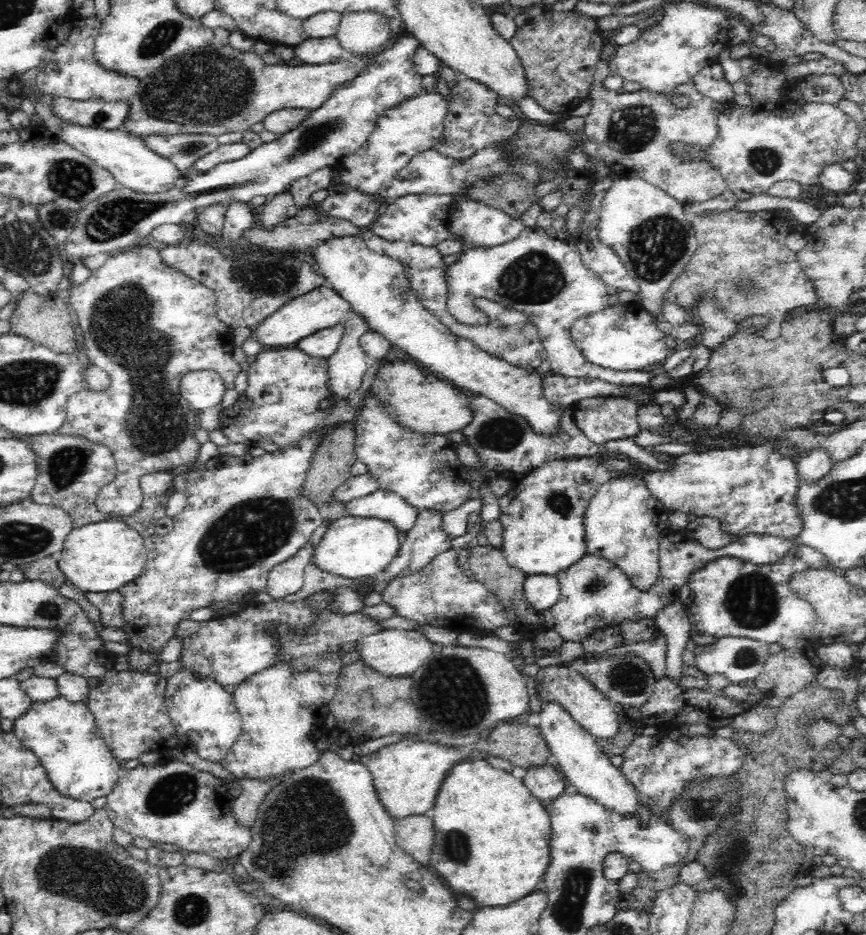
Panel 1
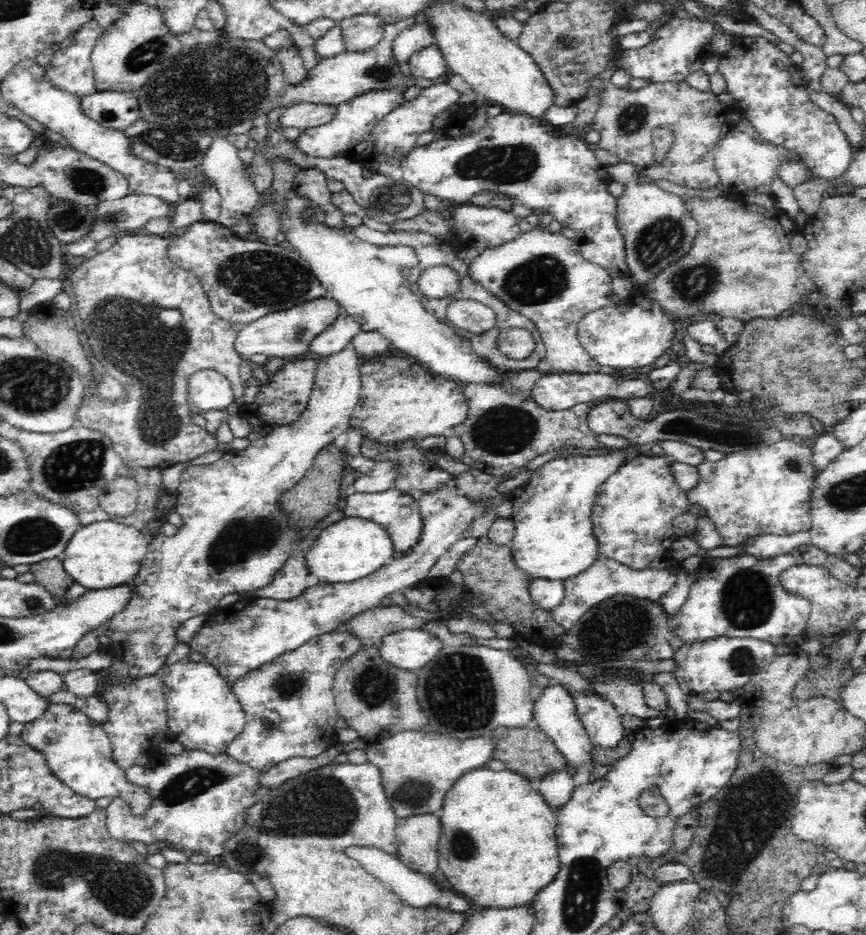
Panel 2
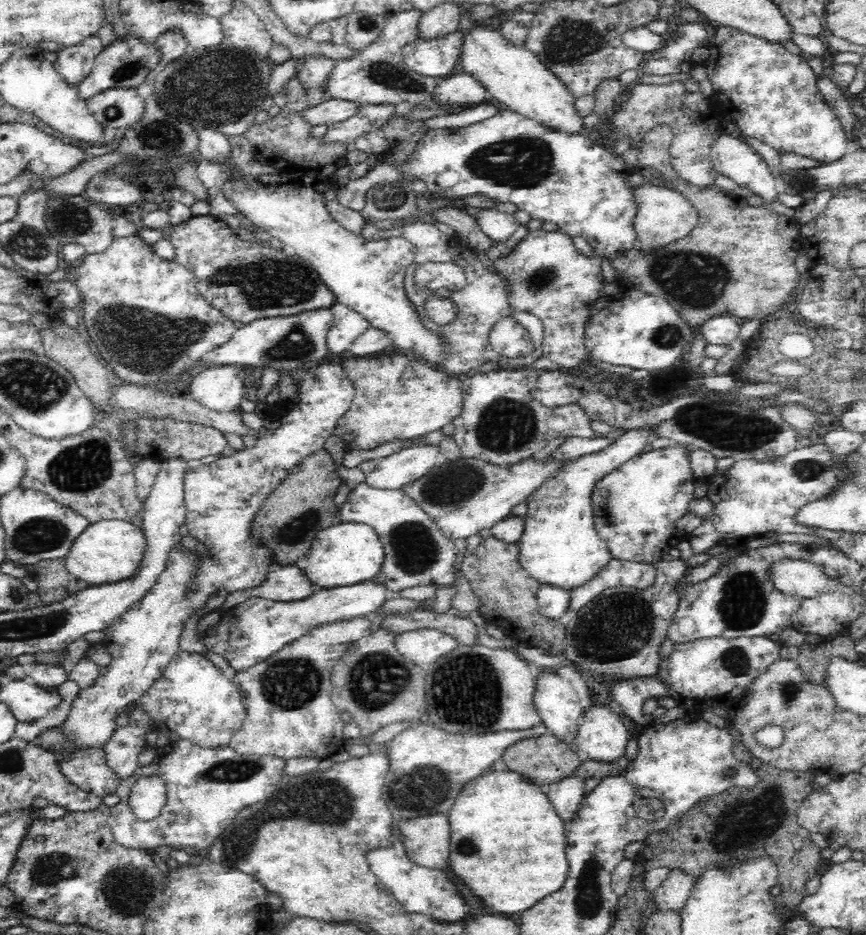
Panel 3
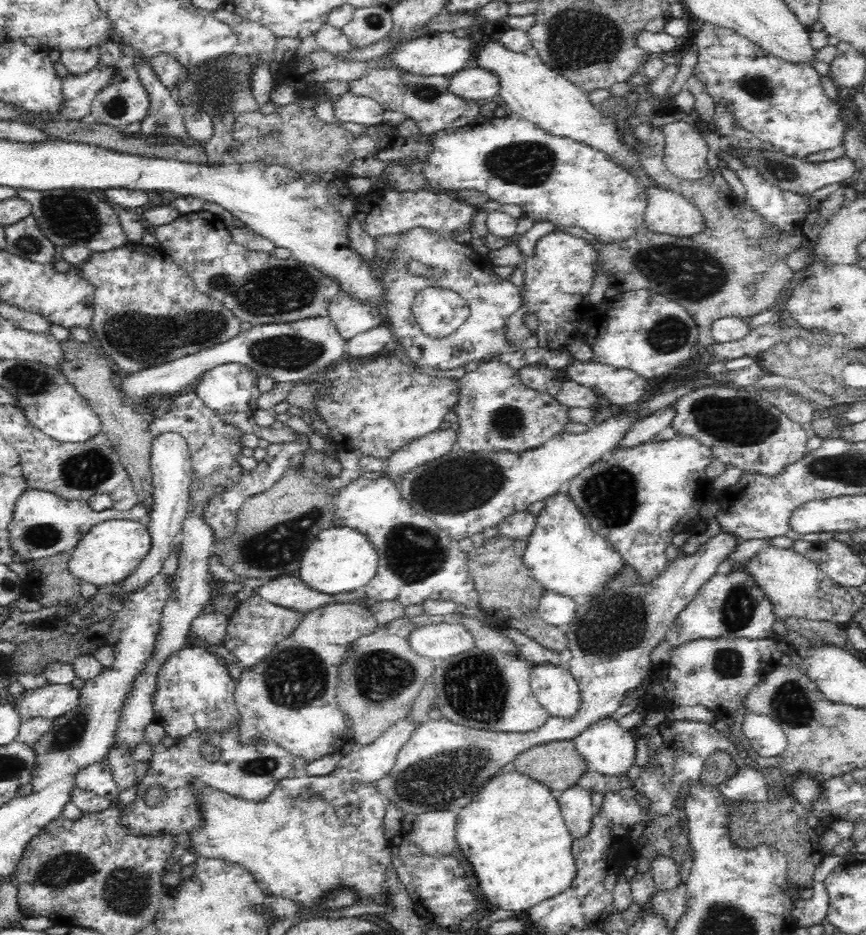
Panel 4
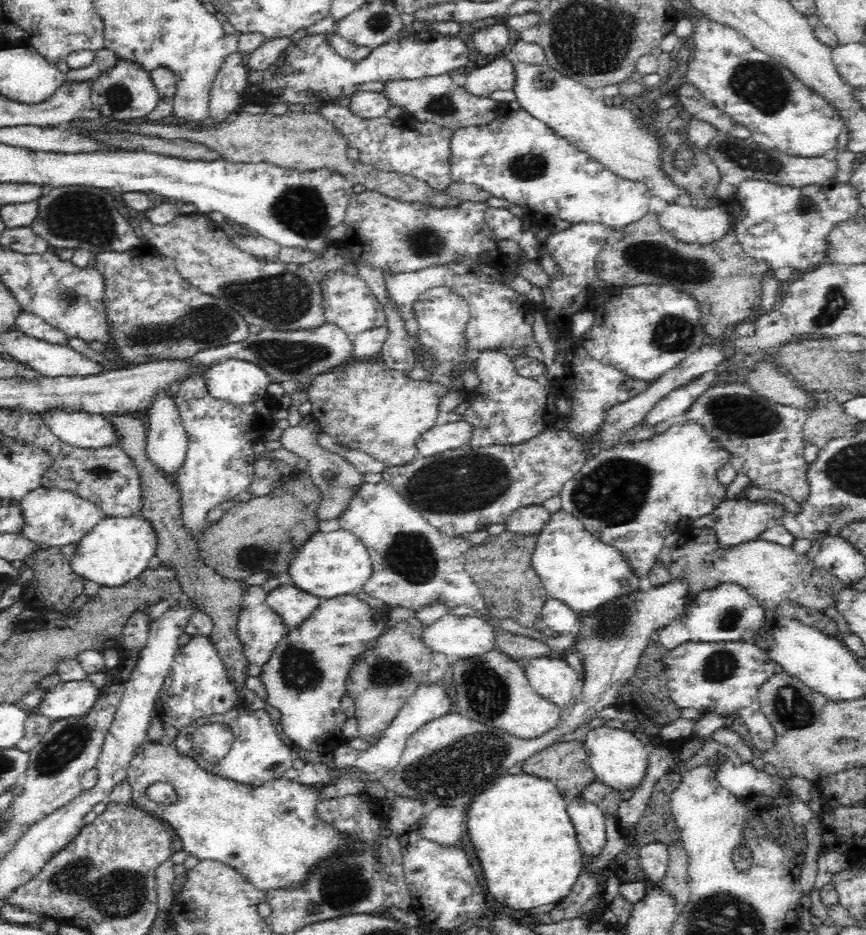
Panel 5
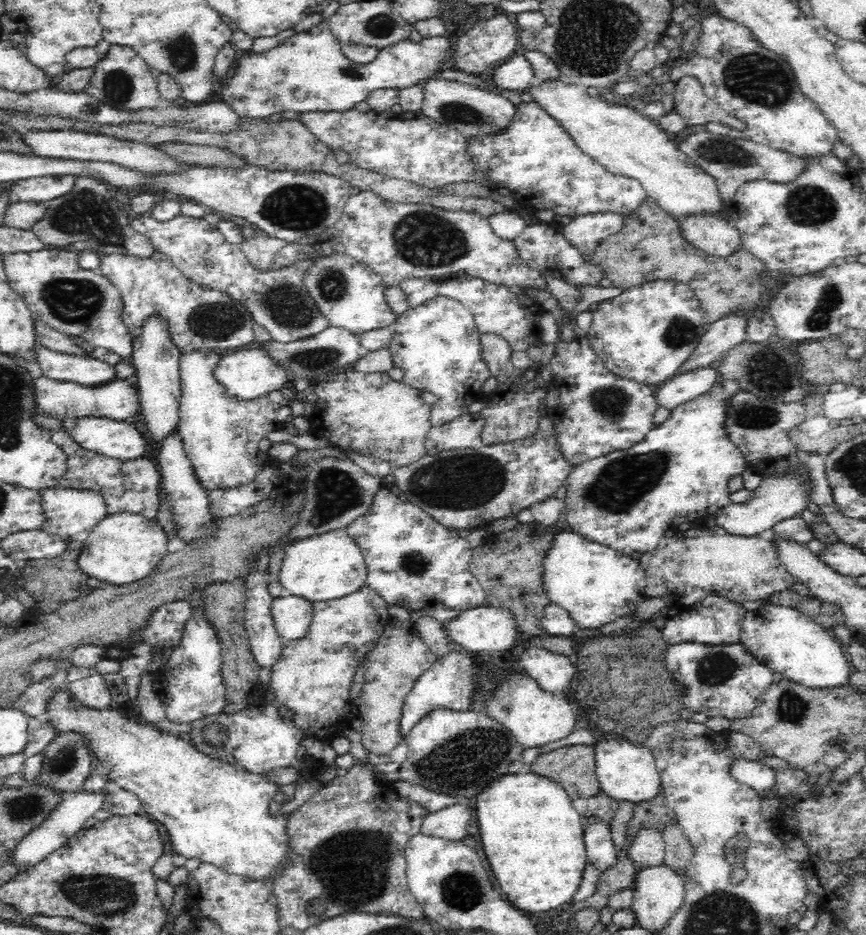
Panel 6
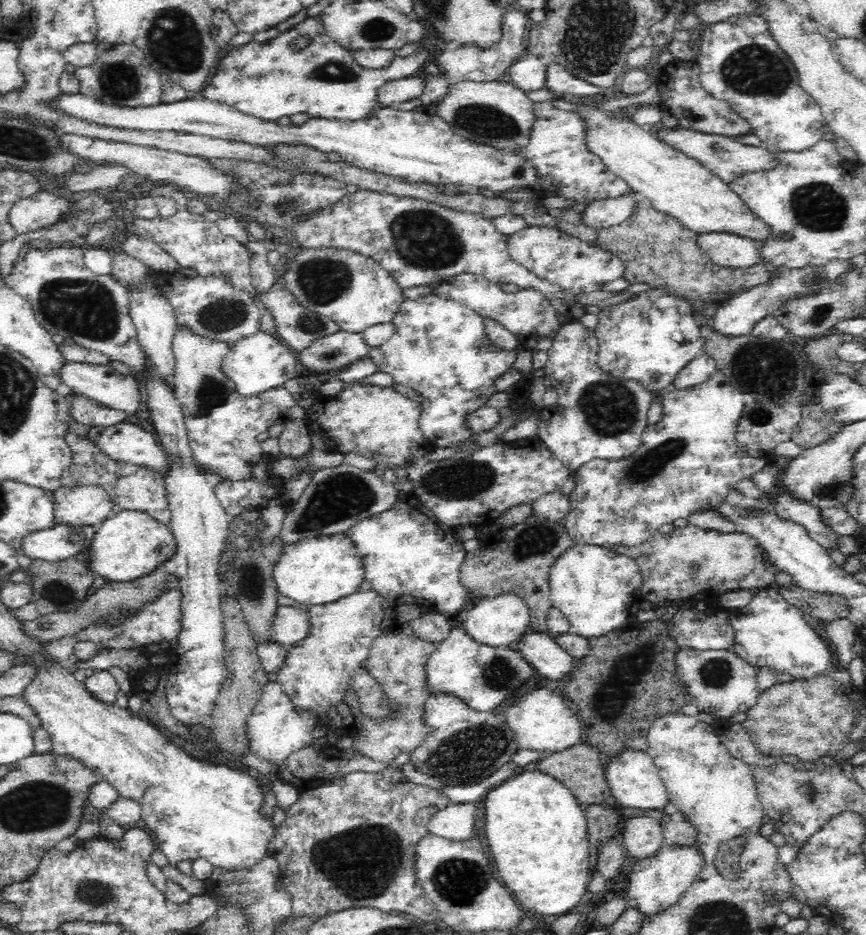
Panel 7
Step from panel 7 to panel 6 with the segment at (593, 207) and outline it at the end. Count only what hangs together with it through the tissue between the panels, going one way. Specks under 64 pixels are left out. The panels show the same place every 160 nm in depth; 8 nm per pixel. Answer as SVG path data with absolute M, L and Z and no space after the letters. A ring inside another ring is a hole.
M592 211L573 217L572 222L562 226L562 233L576 245L586 259L591 259L596 245L611 234L620 232L625 225L626 213L622 211Z

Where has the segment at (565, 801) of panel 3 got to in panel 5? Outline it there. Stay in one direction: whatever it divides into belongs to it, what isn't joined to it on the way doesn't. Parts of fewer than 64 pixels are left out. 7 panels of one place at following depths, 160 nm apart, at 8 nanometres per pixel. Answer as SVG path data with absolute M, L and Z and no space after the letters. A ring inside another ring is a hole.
M582 796L568 802L567 810L584 857L598 858L606 848L606 816Z

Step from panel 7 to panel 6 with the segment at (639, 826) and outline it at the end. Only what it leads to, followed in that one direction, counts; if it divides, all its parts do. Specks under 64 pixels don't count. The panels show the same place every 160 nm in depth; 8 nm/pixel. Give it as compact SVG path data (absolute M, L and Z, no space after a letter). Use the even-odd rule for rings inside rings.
M643 828L632 840L627 855L637 868L657 865L665 862L665 841L662 831L655 828Z

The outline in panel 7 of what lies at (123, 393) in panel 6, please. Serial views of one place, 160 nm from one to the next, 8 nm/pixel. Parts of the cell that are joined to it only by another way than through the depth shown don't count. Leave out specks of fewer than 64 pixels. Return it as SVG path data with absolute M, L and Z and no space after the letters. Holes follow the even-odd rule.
M74 393L68 397L70 405L72 405L72 418L76 422L81 422L89 427L111 428L116 424L121 424L127 418L123 412L117 412L105 406L99 406L97 402L90 400L84 395Z

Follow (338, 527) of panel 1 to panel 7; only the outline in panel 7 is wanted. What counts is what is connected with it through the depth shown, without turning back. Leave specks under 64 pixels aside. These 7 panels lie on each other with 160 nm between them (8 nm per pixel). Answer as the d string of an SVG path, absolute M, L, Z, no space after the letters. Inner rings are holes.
M343 533L301 538L284 545L280 560L274 567L273 578L279 594L311 607L336 602L356 592L364 582L365 571L358 549Z

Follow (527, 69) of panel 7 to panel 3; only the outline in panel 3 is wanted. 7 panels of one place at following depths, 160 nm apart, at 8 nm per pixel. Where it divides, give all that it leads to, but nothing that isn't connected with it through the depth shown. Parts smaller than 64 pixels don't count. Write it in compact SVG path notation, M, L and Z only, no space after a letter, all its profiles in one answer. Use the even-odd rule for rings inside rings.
M464 70L441 78L436 87L435 96L440 104L473 106L486 102L489 95L480 79Z

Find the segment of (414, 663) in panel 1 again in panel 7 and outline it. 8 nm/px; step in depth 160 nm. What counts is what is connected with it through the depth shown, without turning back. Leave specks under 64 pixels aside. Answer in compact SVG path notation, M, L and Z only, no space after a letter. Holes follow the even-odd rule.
M514 591L496 595L495 597L479 598L470 604L464 612L464 625L468 633L480 643L490 646L515 645L517 640L528 630L530 624L530 608L522 595Z

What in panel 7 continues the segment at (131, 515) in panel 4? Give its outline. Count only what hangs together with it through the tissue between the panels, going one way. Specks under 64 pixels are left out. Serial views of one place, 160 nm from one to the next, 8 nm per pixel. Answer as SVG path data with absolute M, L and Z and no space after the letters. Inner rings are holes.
M94 485L60 487L54 493L54 515L56 522L68 523L72 528L90 525L97 527L103 523L113 512L110 495L101 487Z

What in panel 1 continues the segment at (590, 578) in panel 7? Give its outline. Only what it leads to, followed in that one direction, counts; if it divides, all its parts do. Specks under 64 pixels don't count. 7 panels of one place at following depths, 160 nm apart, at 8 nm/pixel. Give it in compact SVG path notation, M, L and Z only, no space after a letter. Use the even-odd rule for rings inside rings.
M573 457L544 462L515 478L513 486L499 498L502 509L499 521L504 527L504 540L500 548L504 551L508 564L527 576L544 574L552 577L580 562L588 554L584 526L587 506L600 486L608 482L613 475L613 468L595 463L591 457Z

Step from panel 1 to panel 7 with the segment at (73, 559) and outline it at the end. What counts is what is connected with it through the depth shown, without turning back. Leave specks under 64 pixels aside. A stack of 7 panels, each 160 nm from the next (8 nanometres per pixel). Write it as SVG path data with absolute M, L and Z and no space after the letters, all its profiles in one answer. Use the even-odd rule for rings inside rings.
M123 510L97 526L88 549L88 565L105 581L130 582L154 573L158 566L172 559L176 551L177 542L170 527L146 512Z

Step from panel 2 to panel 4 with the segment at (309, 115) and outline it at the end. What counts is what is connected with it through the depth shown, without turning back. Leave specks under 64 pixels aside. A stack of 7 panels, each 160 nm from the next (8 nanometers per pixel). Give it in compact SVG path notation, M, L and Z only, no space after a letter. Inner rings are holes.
M347 93L333 104L334 115L340 122L356 122L364 126L382 123L384 107L368 96Z

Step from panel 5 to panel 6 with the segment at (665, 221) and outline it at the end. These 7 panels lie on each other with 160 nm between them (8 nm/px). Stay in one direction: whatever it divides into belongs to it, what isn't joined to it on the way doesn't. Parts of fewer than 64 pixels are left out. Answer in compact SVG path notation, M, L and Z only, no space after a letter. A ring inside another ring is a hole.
M688 216L679 221L682 235L704 254L728 258L742 250L742 235L736 227L717 216Z

